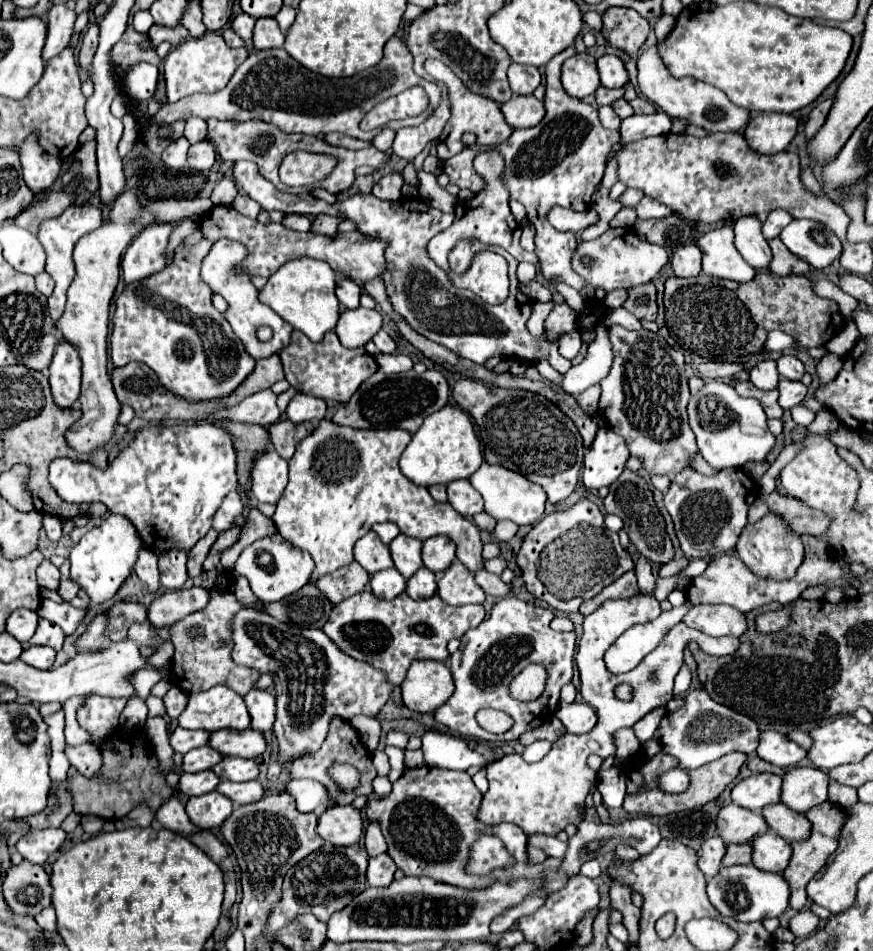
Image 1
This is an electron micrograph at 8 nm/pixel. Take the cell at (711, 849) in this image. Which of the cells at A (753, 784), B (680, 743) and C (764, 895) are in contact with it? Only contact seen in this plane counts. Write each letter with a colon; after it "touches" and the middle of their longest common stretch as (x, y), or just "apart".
A: apart
B: apart
C: touches (715, 875)

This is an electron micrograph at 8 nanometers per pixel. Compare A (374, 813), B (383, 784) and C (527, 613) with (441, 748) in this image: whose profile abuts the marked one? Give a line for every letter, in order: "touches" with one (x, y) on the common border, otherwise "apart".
A: touches (446, 768)
B: apart
C: touches (462, 736)

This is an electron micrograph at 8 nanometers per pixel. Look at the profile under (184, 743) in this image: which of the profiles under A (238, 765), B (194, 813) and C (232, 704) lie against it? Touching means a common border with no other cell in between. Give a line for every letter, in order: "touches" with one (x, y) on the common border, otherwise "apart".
A: apart
B: apart
C: touches (194, 730)

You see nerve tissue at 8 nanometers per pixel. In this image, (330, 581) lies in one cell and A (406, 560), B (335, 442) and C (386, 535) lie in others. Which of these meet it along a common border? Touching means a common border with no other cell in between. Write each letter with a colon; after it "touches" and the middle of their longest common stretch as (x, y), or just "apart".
A: apart
B: touches (333, 571)
C: apart

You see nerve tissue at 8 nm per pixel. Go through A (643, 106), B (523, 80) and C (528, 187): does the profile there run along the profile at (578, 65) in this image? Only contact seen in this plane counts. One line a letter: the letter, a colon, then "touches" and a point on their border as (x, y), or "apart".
A: apart
B: apart
C: touches (561, 81)

